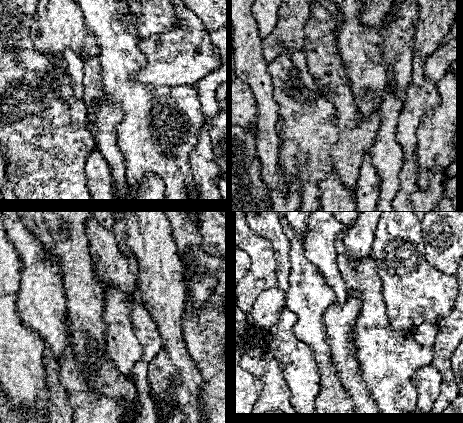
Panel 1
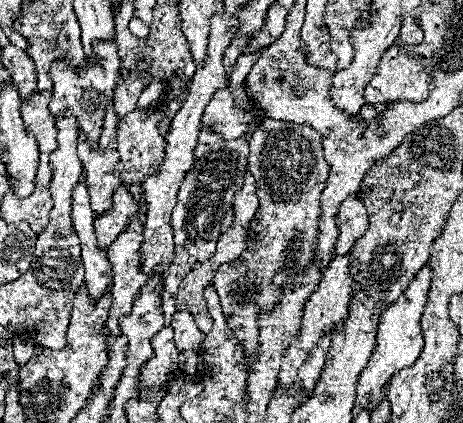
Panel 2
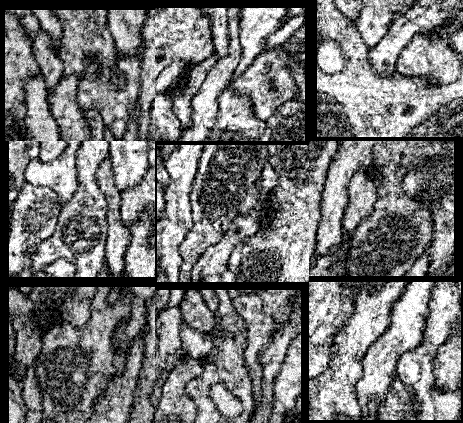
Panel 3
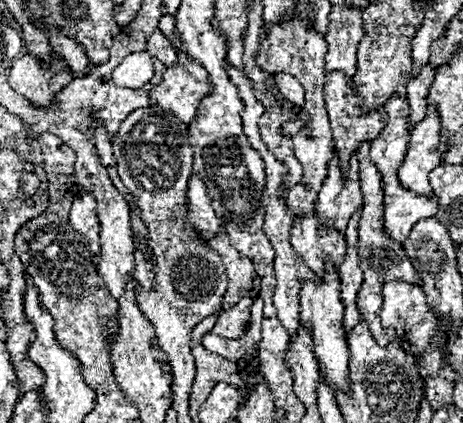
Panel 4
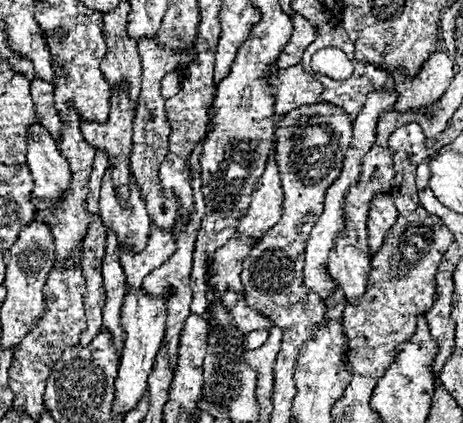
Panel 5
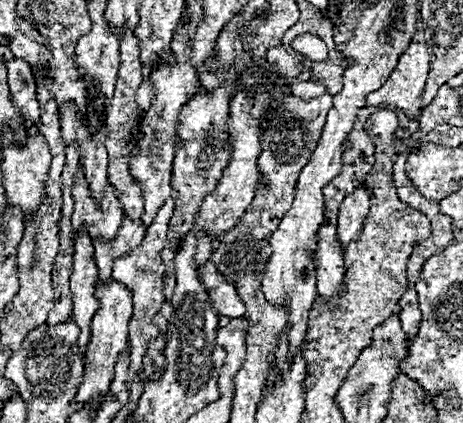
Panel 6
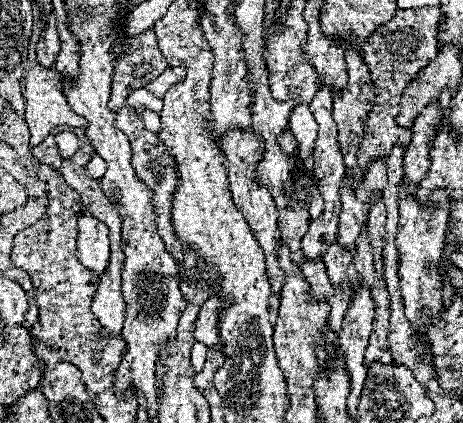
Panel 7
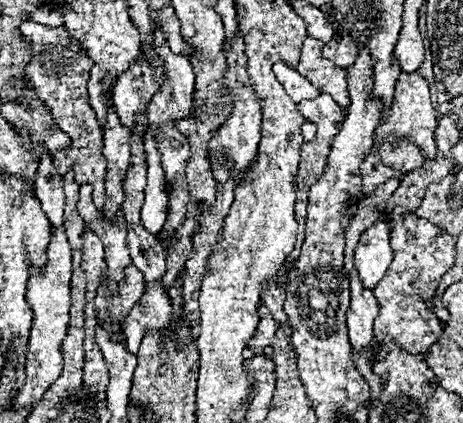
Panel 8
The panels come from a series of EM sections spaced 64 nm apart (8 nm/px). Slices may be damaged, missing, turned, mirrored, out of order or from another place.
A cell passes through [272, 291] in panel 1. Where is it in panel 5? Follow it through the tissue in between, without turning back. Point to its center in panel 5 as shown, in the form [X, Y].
[246, 320]

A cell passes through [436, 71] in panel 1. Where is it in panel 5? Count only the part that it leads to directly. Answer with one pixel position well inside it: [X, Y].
[42, 93]

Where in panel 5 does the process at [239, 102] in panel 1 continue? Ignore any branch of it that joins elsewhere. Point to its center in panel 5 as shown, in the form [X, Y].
[292, 87]

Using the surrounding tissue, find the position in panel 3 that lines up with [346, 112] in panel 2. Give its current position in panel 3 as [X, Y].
[374, 85]

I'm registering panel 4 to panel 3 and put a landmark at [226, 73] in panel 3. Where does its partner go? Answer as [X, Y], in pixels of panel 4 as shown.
[233, 79]

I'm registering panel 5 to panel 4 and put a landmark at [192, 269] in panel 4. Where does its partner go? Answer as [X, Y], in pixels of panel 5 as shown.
[272, 263]

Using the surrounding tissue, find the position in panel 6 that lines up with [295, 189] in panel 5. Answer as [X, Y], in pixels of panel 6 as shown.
[269, 172]

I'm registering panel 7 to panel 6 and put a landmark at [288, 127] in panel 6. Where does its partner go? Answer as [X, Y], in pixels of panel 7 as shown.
[160, 151]

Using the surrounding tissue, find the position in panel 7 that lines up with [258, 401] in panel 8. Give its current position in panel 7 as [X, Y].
[215, 393]

